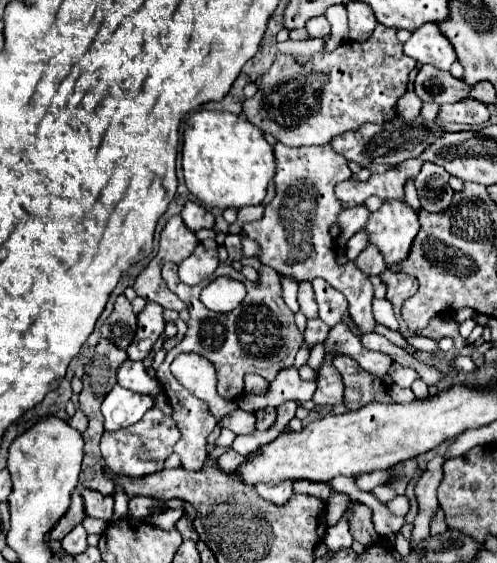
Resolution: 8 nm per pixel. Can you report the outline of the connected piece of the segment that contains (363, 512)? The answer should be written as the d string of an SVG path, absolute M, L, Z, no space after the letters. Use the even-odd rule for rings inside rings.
M350 503L348 505L348 511L350 511L350 517L348 517L348 525L350 525L350 533L352 537L362 543L364 547L370 547L374 545L380 535L374 531L374 525L372 525L372 511L370 507L362 505L362 503Z

